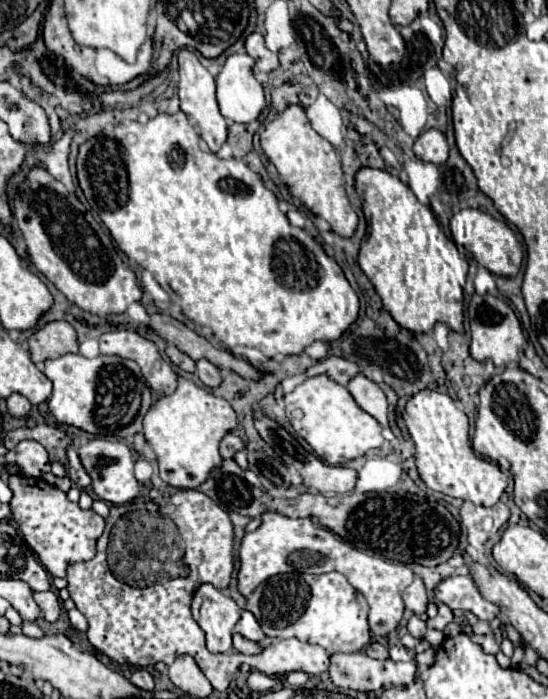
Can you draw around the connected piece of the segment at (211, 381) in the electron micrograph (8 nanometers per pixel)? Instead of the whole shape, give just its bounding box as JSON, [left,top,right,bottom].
[197,359,223,389]

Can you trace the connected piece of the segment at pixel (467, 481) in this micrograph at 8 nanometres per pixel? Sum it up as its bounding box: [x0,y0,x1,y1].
[402,389,509,507]

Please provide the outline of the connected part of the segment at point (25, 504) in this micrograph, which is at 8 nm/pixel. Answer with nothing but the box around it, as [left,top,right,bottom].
[9,475,105,577]

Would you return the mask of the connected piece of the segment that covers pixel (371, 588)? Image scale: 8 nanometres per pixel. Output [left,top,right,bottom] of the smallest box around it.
[239,513,413,637]

